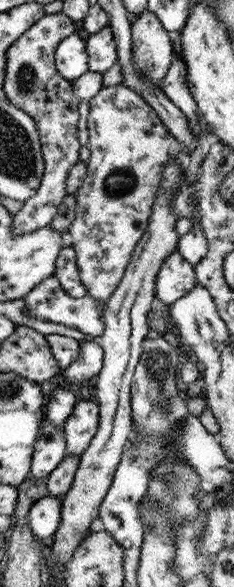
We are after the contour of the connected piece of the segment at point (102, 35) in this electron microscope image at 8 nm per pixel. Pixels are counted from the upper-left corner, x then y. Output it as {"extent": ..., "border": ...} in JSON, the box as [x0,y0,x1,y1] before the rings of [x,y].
{"extent":[86,25,118,74],"border":[[[109,25],[90,35],[86,40],[86,48],[90,71],[104,74],[118,62],[117,44]]]}

